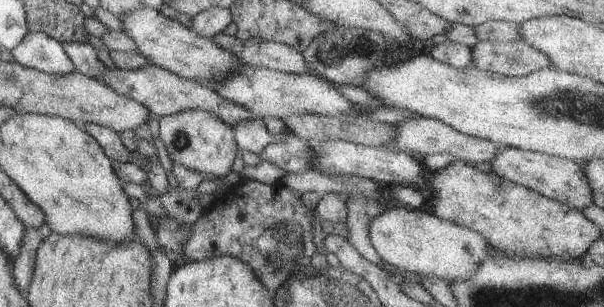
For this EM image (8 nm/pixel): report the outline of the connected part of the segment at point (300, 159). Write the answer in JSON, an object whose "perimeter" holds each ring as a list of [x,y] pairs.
{"perimeter":[[[287,130],[286,139],[280,143],[270,143],[260,152],[261,160],[268,160],[282,171],[301,173],[310,170],[314,151],[308,147],[309,141],[296,137]]]}

